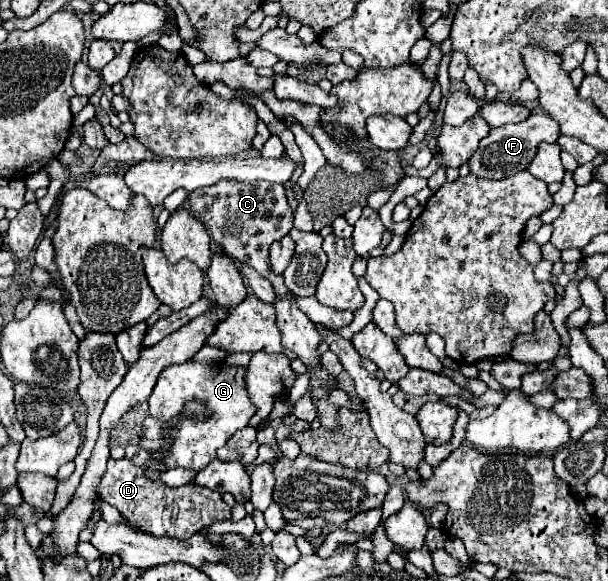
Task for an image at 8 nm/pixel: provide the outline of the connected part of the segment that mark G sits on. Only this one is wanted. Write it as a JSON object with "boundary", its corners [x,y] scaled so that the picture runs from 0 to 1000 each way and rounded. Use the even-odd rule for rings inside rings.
{"boundary":[[[303,623],[293,630],[276,630],[263,644],[243,685],[243,699],[247,716],[263,719],[263,726],[270,726],[270,733],[276,733],[276,744],[283,747],[283,768],[276,768],[276,781],[250,781],[250,778],[243,781],[273,806],[309,806],[309,809],[332,809],[345,792],[352,792],[355,775],[368,768],[388,740],[401,737],[421,709],[401,664],[401,633],[372,630],[368,623],[352,627]],[[313,688],[326,688],[339,699],[339,706],[345,706],[339,723],[329,723],[319,713],[316,719],[309,719],[309,713],[303,713],[303,699]]]}

